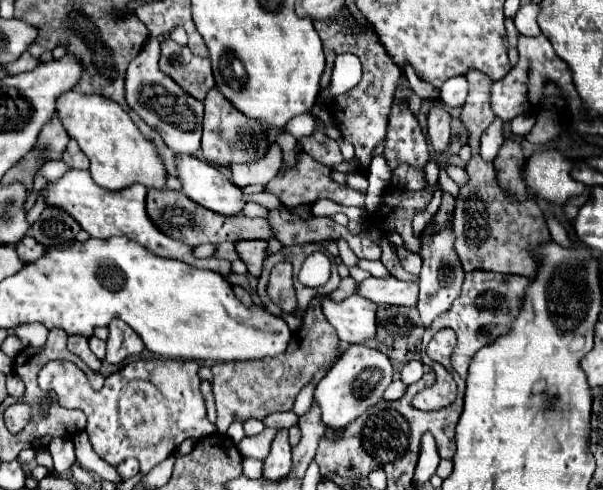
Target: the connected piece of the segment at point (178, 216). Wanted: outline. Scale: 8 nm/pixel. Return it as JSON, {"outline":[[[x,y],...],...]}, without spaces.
{"outline":[[[149,189],[147,193],[147,215],[153,225],[165,233],[167,237],[181,241],[189,247],[201,243],[223,243],[223,241],[239,241],[239,239],[269,239],[271,229],[265,219],[249,219],[249,217],[223,217],[219,213],[207,213],[207,209],[199,209],[195,201],[183,197],[179,191],[171,189]]]}

